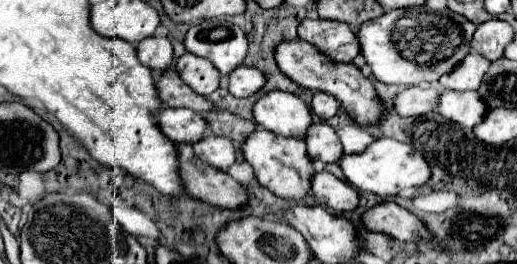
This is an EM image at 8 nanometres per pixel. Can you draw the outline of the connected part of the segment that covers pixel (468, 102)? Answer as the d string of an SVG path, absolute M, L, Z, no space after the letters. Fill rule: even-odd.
M444 91L438 101L438 113L462 127L474 127L484 117L486 105L478 91Z

